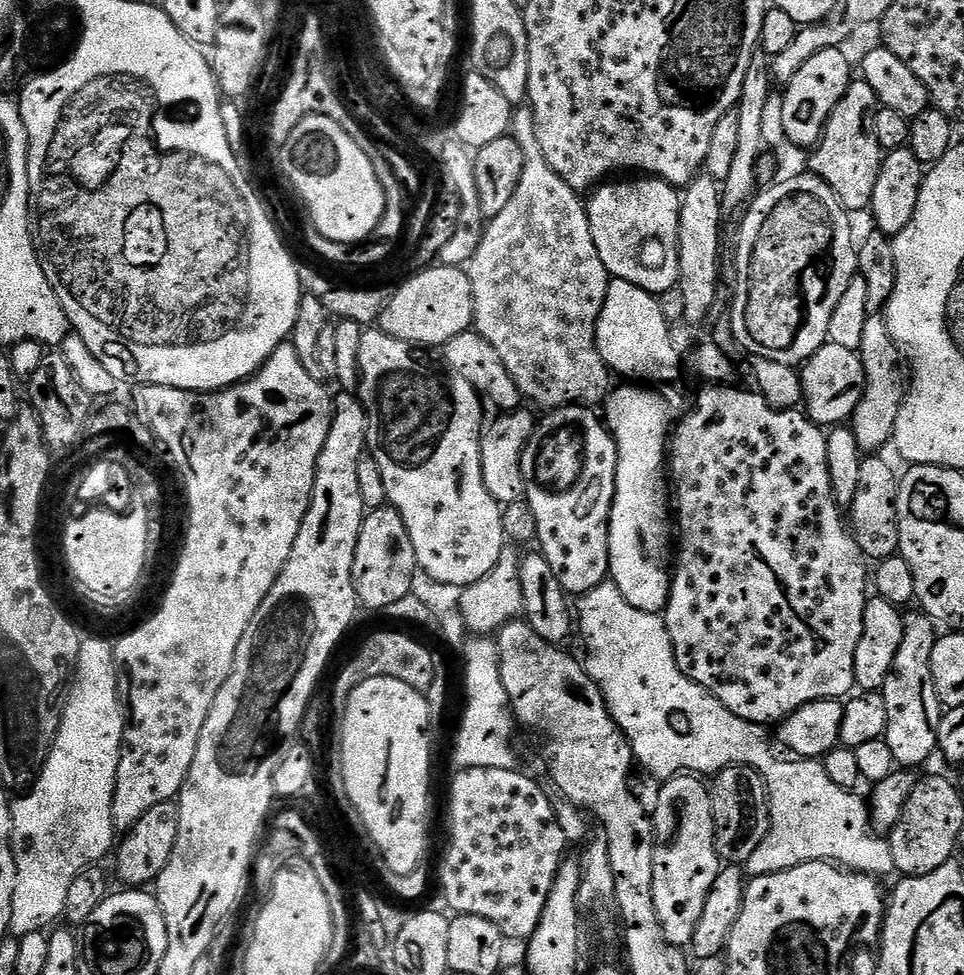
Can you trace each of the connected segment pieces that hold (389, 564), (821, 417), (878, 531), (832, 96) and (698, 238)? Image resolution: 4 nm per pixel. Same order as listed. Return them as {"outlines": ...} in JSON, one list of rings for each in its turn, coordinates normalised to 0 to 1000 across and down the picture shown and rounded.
{"outlines":[[[[397,519],[383,524],[378,530],[371,560],[367,564],[367,581],[365,596],[369,602],[369,613],[374,621],[382,624],[401,626],[413,617],[413,613],[421,613],[428,606],[427,594],[434,591],[429,556],[425,556],[425,544],[421,544],[421,535],[417,535],[417,527],[406,519]]],[[[860,351],[834,370],[829,383],[834,401],[832,414],[838,430],[852,437],[871,437],[883,432],[890,412],[896,406],[896,381],[891,361]]],[[[900,466],[894,471],[894,487],[890,493],[890,507],[886,507],[886,515],[882,522],[882,545],[890,556],[893,566],[901,575],[912,576],[930,569],[934,564],[934,549],[932,548],[932,503],[934,493],[932,484],[928,484],[919,473],[916,467]]],[[[855,49],[844,59],[832,67],[832,72],[820,80],[812,91],[811,126],[815,128],[814,145],[820,149],[827,148],[830,152],[841,154],[846,151],[851,138],[855,135],[857,125],[878,96],[886,81],[886,66],[880,63],[880,57],[871,49]]],[[[727,178],[714,188],[705,202],[703,228],[703,277],[707,306],[712,313],[710,328],[726,332],[743,312],[747,299],[747,229],[753,218],[747,202],[749,193],[742,181]]]]}

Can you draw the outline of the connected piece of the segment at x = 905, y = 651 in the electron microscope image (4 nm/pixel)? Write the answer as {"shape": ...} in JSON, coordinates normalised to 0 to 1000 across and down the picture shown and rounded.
{"shape":[[[956,626],[949,627],[937,629],[936,663],[932,663],[932,671],[927,671],[927,683],[923,687],[915,707],[919,720],[919,736],[921,737],[921,748],[917,750],[915,758],[922,763],[928,783],[938,790],[953,789],[953,784],[961,783],[966,777],[967,771],[969,775],[973,767],[975,735],[977,733],[977,723],[969,708],[969,695],[965,691],[965,671],[973,655],[972,641],[967,633],[961,631]]]}

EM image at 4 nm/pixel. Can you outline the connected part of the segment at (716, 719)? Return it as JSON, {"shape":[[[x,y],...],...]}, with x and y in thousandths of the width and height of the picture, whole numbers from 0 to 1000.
{"shape":[[[628,597],[616,601],[616,605],[606,608],[601,612],[602,628],[600,624],[600,648],[606,651],[606,661],[610,664],[610,677],[608,676],[608,684],[614,693],[614,697],[624,708],[627,719],[631,721],[633,732],[637,736],[637,741],[647,750],[647,755],[654,761],[657,776],[680,799],[680,802],[688,802],[697,796],[706,794],[742,794],[751,788],[755,788],[759,784],[772,784],[776,788],[781,788],[783,792],[787,792],[791,798],[793,804],[797,807],[797,830],[799,831],[799,851],[795,855],[795,859],[790,859],[790,868],[786,868],[786,872],[782,872],[782,876],[778,876],[774,887],[774,894],[777,899],[794,898],[800,894],[810,894],[816,890],[823,890],[829,886],[836,884],[844,884],[845,882],[857,882],[865,886],[872,887],[886,894],[898,894],[901,898],[910,901],[918,901],[917,898],[926,897],[929,894],[927,888],[927,876],[925,875],[924,865],[916,856],[910,854],[905,847],[905,839],[902,836],[901,826],[887,811],[874,808],[873,806],[865,806],[865,802],[861,802],[861,798],[857,795],[854,783],[846,777],[816,777],[817,779],[808,779],[805,771],[796,763],[797,755],[791,746],[787,743],[779,743],[770,736],[766,736],[766,732],[761,732],[757,728],[753,728],[753,724],[749,724],[749,720],[745,720],[745,716],[738,714],[732,707],[724,704],[724,699],[720,699],[712,691],[707,691],[707,687],[703,683],[703,679],[699,675],[699,663],[695,658],[695,650],[691,646],[691,638],[688,631],[671,628],[670,626],[658,626],[658,622],[654,622],[654,617],[649,617],[649,613],[645,613],[645,605],[641,605],[641,601],[634,597]]]}

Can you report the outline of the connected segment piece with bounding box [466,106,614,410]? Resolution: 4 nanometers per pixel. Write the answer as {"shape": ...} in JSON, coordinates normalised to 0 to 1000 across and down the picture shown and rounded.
{"shape":[[[539,109],[532,114],[529,137],[544,153],[544,173],[533,203],[525,207],[521,219],[505,227],[500,248],[483,273],[492,302],[492,336],[517,359],[521,375],[529,379],[529,388],[545,411],[553,410],[564,421],[586,418],[588,414],[618,416],[621,410],[622,413],[630,411],[637,394],[618,354],[618,335],[629,310],[633,284],[620,261],[620,252],[616,252],[603,198],[596,197],[573,173],[558,150],[551,111]]]}

